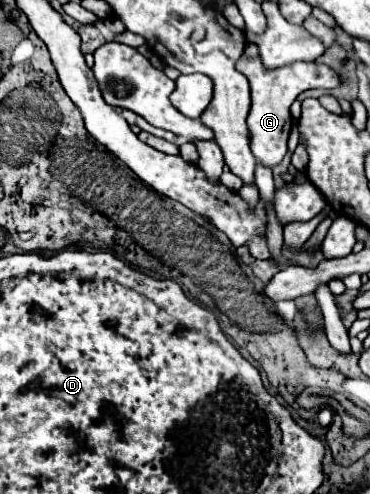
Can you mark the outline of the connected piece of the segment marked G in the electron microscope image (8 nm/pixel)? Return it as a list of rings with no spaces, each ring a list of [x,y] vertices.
[[[241,57],[237,61],[237,69],[249,79],[251,83],[251,111],[247,117],[247,127],[249,127],[249,143],[251,143],[251,153],[255,159],[273,169],[279,165],[287,153],[287,137],[293,126],[293,118],[290,113],[291,103],[297,99],[299,93],[307,89],[333,89],[337,87],[343,79],[329,69],[327,65],[317,65],[317,63],[291,63],[287,67],[279,67],[275,71],[267,71],[261,65],[261,59],[247,59]]]

